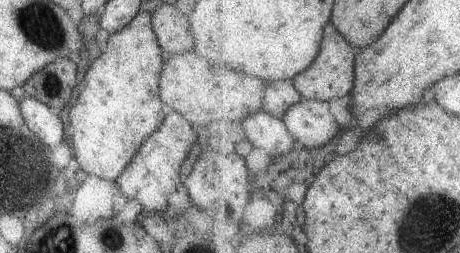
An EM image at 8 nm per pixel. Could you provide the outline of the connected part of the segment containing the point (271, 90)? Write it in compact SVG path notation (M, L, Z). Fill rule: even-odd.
M292 79L266 83L263 110L279 119L284 119L286 113L304 98Z

